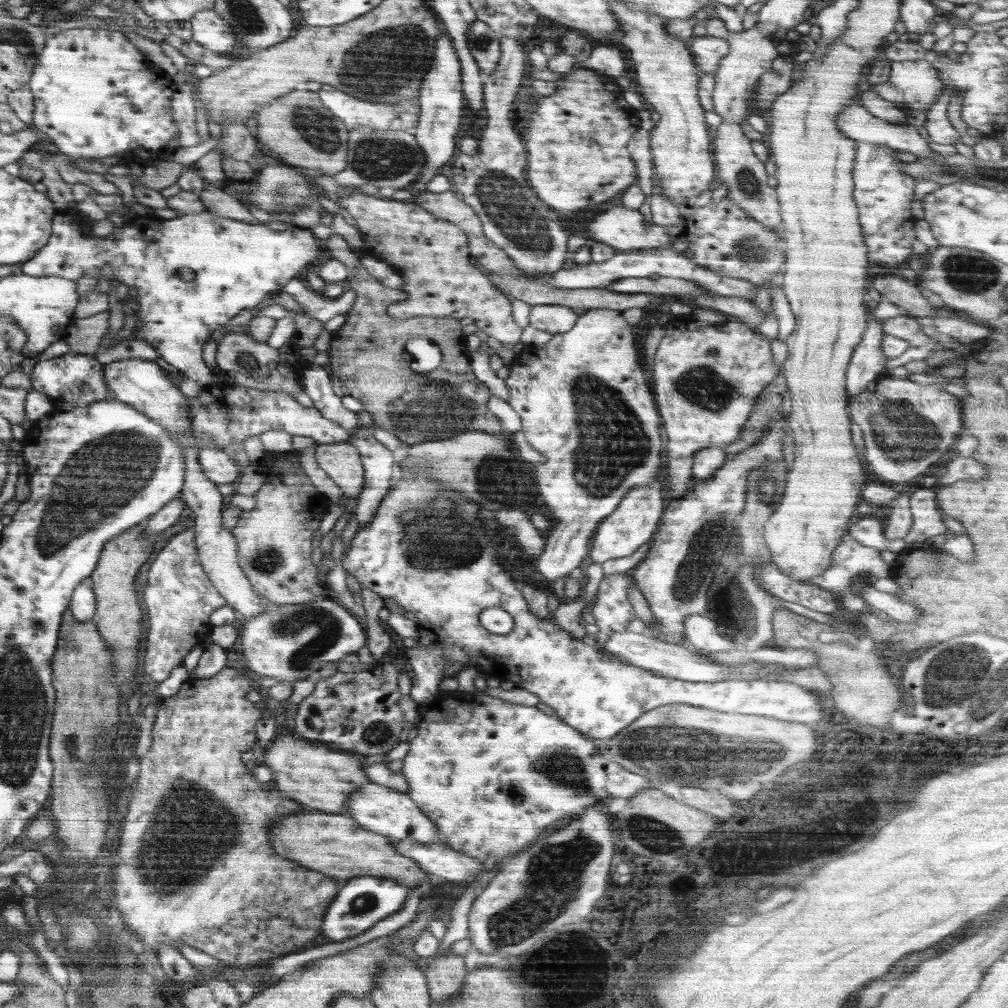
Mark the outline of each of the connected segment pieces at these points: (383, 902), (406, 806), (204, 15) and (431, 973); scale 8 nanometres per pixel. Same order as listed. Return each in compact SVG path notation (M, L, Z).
M361 876L349 879L330 903L328 911L321 921L320 936L312 941L314 945L338 944L342 940L363 934L373 928L372 926L376 922L398 912L404 906L406 898L408 898L408 887L398 884L395 880L379 876Z
M372 782L362 787L361 790L354 792L346 802L348 805L346 814L356 820L360 827L392 839L409 839L411 842L426 845L442 844L443 838L438 835L436 823L426 816L426 813L408 797L408 794Z
M216 10L196 12L189 21L191 38L216 54L231 51L238 43L232 26L226 20L222 20L220 14L216 14Z
M449 950L442 955L437 955L431 961L428 958L420 963L427 980L431 1000L434 1002L448 1000L450 996L460 992L468 974L462 956Z

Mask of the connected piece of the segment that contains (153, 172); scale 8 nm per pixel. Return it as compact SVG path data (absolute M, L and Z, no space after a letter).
M164 160L150 166L146 166L142 176L136 180L136 183L142 183L145 187L152 188L152 190L161 191L168 186L176 183L178 176L192 170L194 165L180 166L178 162Z

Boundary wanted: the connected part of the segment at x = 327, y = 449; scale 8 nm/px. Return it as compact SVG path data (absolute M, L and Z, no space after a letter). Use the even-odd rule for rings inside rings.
M350 442L316 445L318 466L338 485L348 504L360 500L364 488L364 470L357 448Z

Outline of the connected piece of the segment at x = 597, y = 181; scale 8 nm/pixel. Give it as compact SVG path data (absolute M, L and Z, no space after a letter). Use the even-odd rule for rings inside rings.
M592 69L568 72L561 80L554 81L558 85L557 92L536 102L536 111L528 121L528 134L524 141L527 150L525 176L535 195L558 216L558 224L569 235L579 225L574 214L582 214L584 210L590 210L636 184L637 168L627 146L630 137L640 128L640 119L638 111L626 102L623 90L613 79Z

